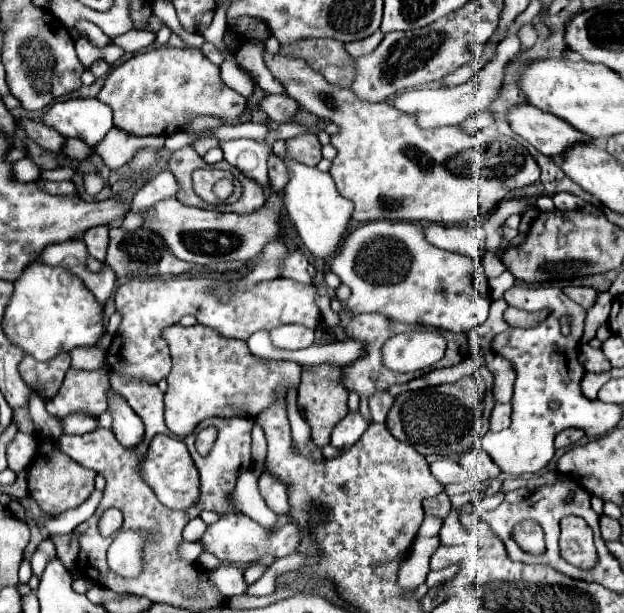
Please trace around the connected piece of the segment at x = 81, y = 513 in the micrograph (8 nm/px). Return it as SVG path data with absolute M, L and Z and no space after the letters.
M93 490L91 496L75 510L67 510L63 514L57 514L57 516L49 516L49 520L45 520L45 528L49 532L49 538L53 536L63 536L63 534L69 534L73 532L73 528L81 522L85 522L99 506L99 500L103 498L103 492L101 490Z

